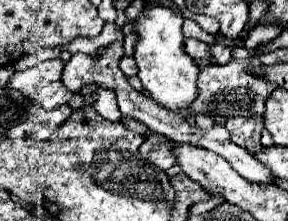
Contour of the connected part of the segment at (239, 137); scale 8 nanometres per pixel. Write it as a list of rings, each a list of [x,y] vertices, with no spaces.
[[[238,117],[238,119],[226,119],[226,129],[230,133],[232,143],[244,147],[250,153],[258,153],[262,149],[260,133],[264,129],[262,117]]]

